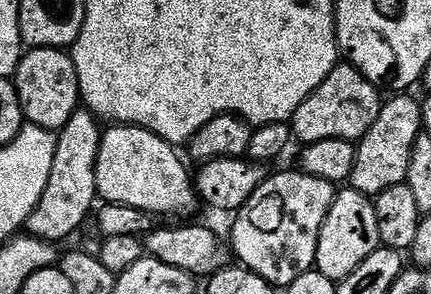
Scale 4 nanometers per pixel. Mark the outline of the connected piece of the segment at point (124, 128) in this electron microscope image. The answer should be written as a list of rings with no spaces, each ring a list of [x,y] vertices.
[[[114,124],[101,135],[97,160],[97,195],[110,205],[126,205],[154,215],[187,213],[199,205],[194,178],[189,177],[176,148],[137,125]]]

